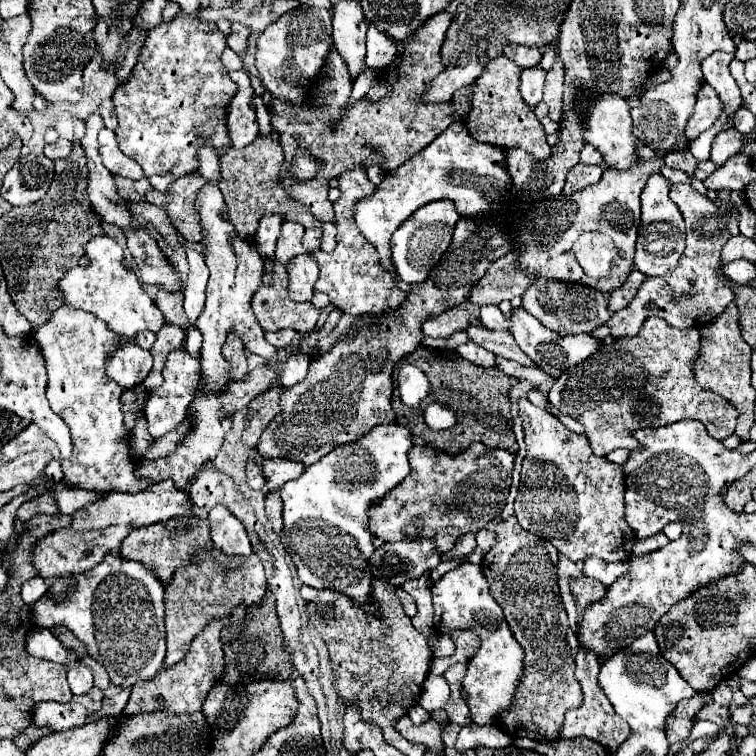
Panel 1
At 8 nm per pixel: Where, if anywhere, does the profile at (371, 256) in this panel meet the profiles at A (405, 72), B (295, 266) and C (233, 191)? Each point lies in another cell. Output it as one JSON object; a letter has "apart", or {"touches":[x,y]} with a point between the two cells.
{"A":{"touches":[352,169]},"B":{"touches":[318,270]},"C":{"touches":[336,241]}}

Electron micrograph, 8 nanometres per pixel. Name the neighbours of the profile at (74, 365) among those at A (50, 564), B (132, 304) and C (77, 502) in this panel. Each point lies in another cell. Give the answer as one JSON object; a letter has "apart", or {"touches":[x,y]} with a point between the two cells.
{"A":{"touches":[129,492]},"B":{"touches":[98,318]},"C":{"touches":[89,489]}}

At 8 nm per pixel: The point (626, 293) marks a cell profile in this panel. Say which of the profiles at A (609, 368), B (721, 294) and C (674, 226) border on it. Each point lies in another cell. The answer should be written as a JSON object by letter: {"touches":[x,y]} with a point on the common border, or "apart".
{"A":"apart","B":{"touches":[632,299]},"C":{"touches":[641,271]}}

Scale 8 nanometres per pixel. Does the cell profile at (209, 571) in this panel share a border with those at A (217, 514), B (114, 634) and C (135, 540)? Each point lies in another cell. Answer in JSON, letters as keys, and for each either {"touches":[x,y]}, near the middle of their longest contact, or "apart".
{"A":{"touches":[231,555]},"B":{"touches":[164,628]},"C":{"touches":[188,564]}}

